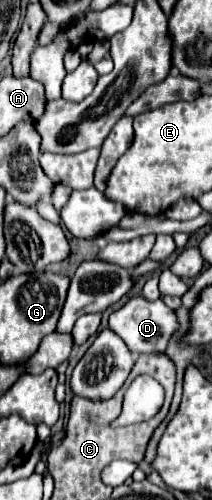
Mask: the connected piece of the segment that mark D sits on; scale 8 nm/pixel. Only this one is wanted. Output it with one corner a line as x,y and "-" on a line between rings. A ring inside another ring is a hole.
143,296
129,298
119,310
111,312
109,316
109,328
127,344
131,352
165,352
165,344
173,338
177,332
175,314
171,308
167,308
161,300
147,302

